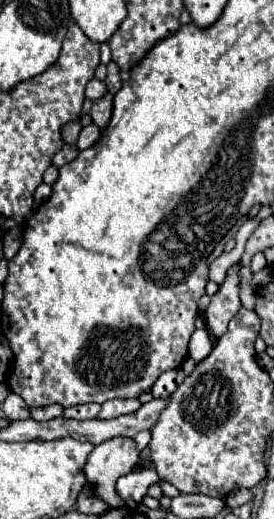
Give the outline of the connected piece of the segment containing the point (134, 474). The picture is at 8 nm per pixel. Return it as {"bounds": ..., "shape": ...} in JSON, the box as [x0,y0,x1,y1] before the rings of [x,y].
{"bounds":[116,468,160,502],"shape":[[[144,468],[144,470],[132,470],[124,476],[118,478],[116,482],[116,494],[120,494],[122,500],[134,500],[140,502],[146,496],[146,490],[150,484],[160,482],[158,474],[154,468]]]}

